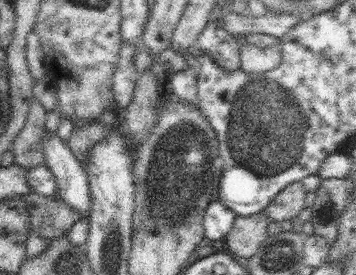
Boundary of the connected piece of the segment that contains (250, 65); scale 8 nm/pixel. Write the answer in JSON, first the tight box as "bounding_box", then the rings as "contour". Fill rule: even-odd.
{"bounding_box":[239,43,282,73],"contour":[[[251,43],[239,44],[240,68],[245,73],[267,73],[278,68],[282,56],[277,47],[261,48]]]}

